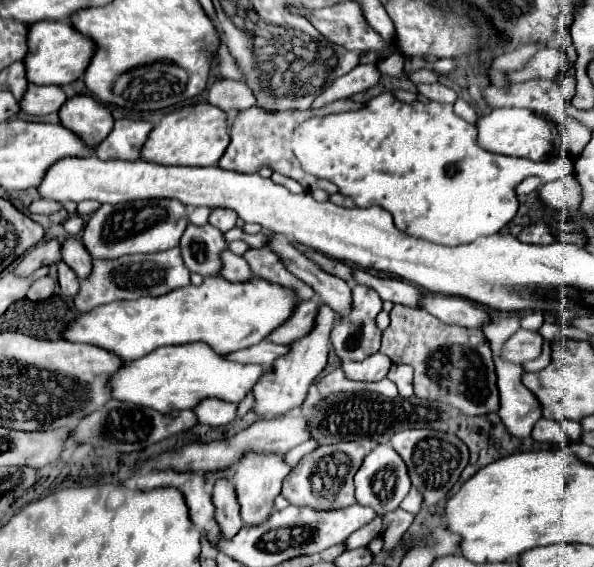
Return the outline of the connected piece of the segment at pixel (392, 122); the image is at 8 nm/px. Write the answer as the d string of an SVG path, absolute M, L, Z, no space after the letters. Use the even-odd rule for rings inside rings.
M382 92L370 98L360 110L310 118L298 126L294 132L294 154L300 160L304 172L330 180L338 186L338 192L352 198L358 208L380 206L394 216L396 226L406 234L444 246L458 246L474 242L480 236L492 236L500 232L516 216L516 186L524 178L540 174L544 176L544 182L550 182L572 174L572 158L568 156L556 156L546 162L532 162L526 158L494 154L478 146L476 134L476 126L456 116L452 104L406 104L396 100L392 94Z

